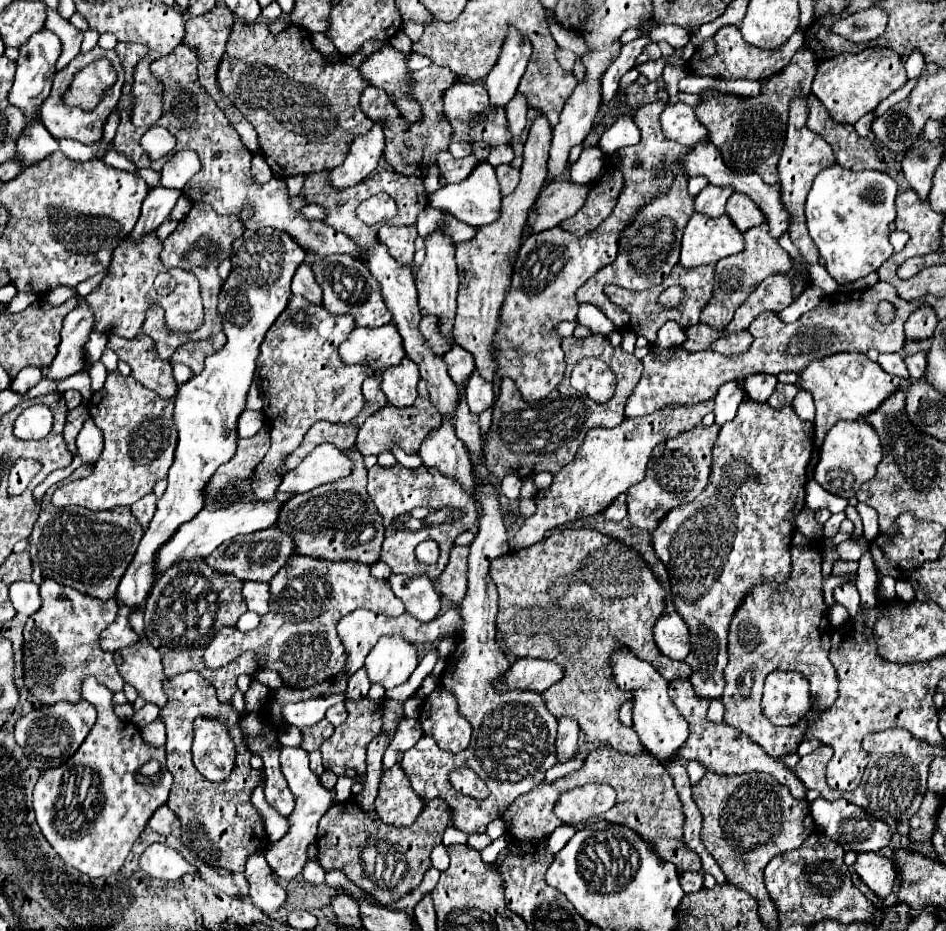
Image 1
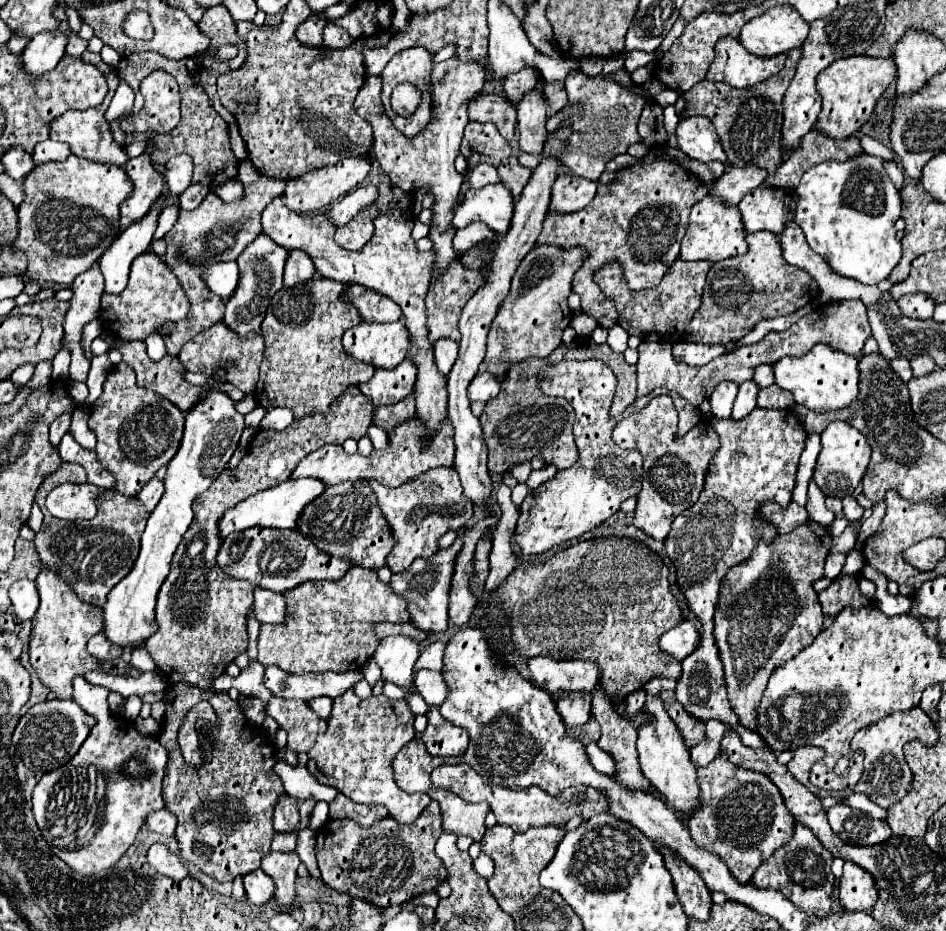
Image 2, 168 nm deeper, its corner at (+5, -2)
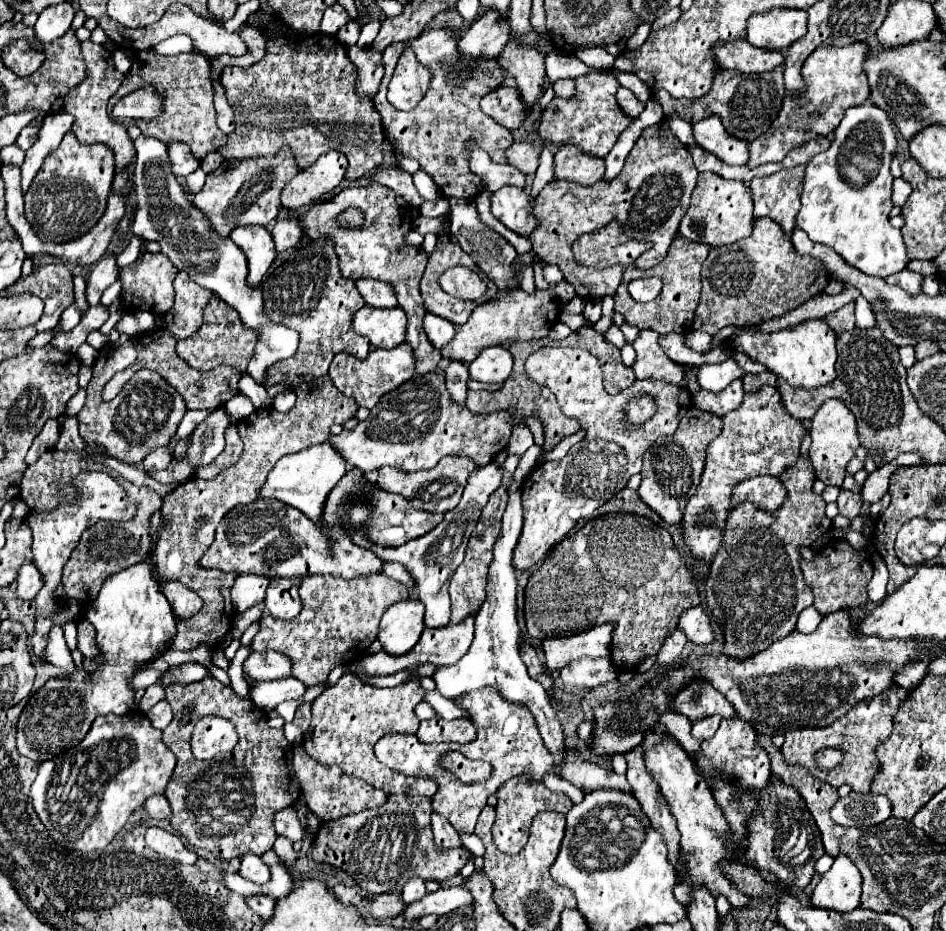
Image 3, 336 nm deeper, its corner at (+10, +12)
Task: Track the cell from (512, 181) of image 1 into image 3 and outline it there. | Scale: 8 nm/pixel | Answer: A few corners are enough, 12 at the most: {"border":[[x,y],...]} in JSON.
{"border":[[513,143],[507,163],[525,175],[535,175],[541,145]]}

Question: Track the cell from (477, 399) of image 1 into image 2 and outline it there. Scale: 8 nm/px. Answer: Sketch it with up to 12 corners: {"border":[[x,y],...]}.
{"border":[[478,373],[470,387],[470,401],[488,403],[500,393],[492,373]]}

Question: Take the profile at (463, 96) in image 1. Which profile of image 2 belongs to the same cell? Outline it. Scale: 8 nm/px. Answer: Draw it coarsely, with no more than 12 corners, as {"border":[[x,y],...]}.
{"border":[[480,95],[470,103],[470,121],[496,123],[512,141],[516,111],[502,95]]}

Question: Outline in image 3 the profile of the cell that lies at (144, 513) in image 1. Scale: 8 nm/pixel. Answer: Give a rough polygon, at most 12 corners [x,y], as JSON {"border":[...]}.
{"border":[[159,447],[143,461],[145,473],[163,471],[173,457]]}

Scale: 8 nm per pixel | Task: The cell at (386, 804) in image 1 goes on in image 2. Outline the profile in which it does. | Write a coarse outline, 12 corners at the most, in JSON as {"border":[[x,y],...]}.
{"border":[[334,699],[306,769],[412,823],[430,803],[392,779],[416,737],[406,699]]}

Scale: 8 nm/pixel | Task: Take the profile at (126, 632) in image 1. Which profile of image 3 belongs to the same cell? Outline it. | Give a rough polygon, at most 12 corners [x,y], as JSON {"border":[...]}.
{"border":[[87,619],[77,623],[77,649],[97,657],[95,629]]}

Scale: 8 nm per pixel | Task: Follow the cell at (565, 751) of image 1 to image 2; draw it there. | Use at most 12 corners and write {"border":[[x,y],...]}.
{"border":[[570,691],[558,701],[558,713],[570,727],[590,719],[592,695]]}

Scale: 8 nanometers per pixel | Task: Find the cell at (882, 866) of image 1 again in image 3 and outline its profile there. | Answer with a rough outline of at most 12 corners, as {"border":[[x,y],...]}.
{"border":[[835,857],[811,895],[815,907],[851,911],[861,903],[861,873]]}

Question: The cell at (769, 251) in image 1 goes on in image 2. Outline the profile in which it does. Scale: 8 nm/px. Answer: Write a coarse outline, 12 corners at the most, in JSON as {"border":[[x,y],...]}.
{"border":[[778,235],[708,271],[686,341],[728,345],[818,295]]}

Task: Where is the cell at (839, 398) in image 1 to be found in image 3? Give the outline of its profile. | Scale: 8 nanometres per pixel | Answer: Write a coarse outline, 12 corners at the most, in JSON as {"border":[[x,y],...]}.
{"border":[[823,319],[729,345],[791,387],[837,377],[837,335]]}

